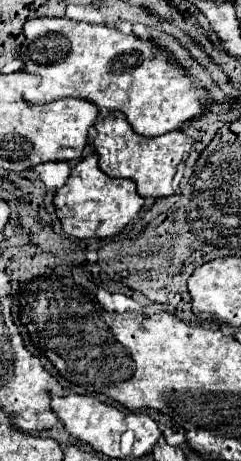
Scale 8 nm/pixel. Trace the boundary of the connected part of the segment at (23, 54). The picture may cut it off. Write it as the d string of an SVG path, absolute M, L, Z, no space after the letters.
M38 17L26 21L22 33L24 43L18 49L18 59L24 63L22 71L42 77L36 91L26 95L28 103L44 105L64 97L80 97L100 109L122 111L132 129L144 137L174 131L214 105L210 93L198 87L178 63L170 63L152 41L124 35L116 27Z

